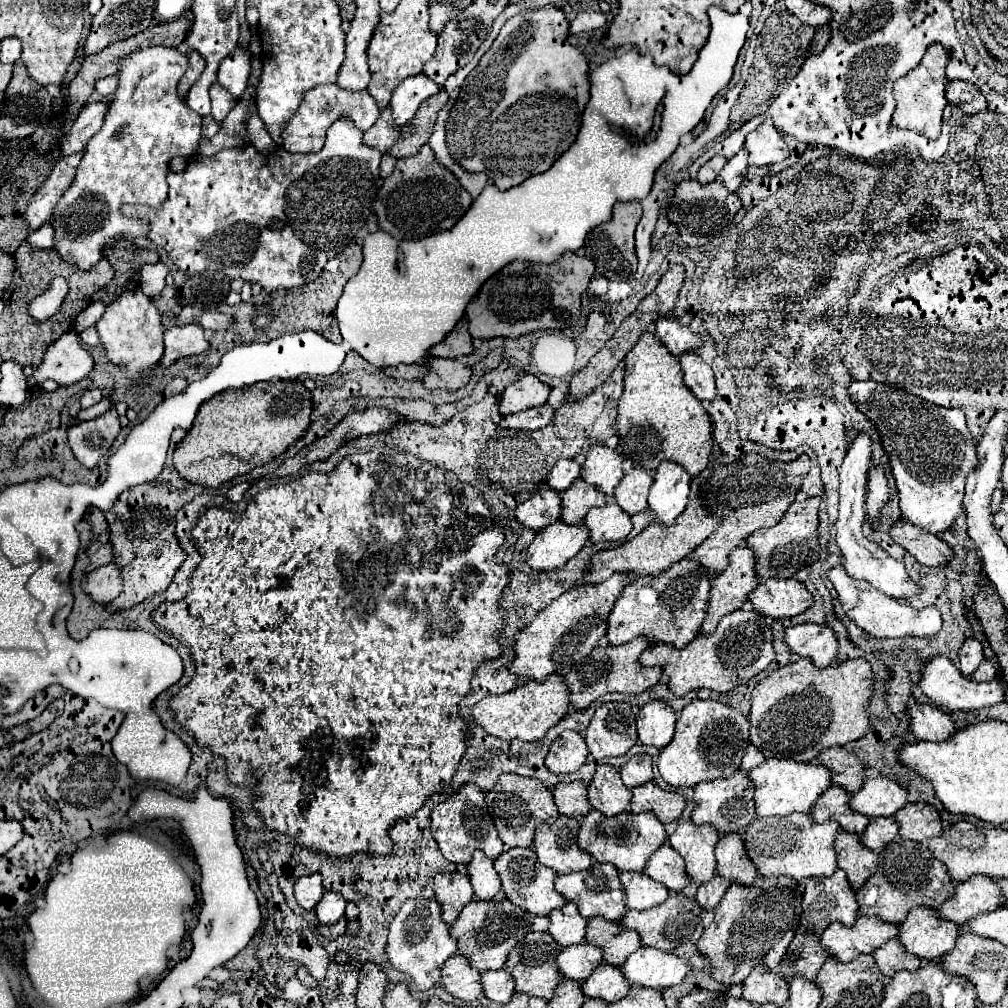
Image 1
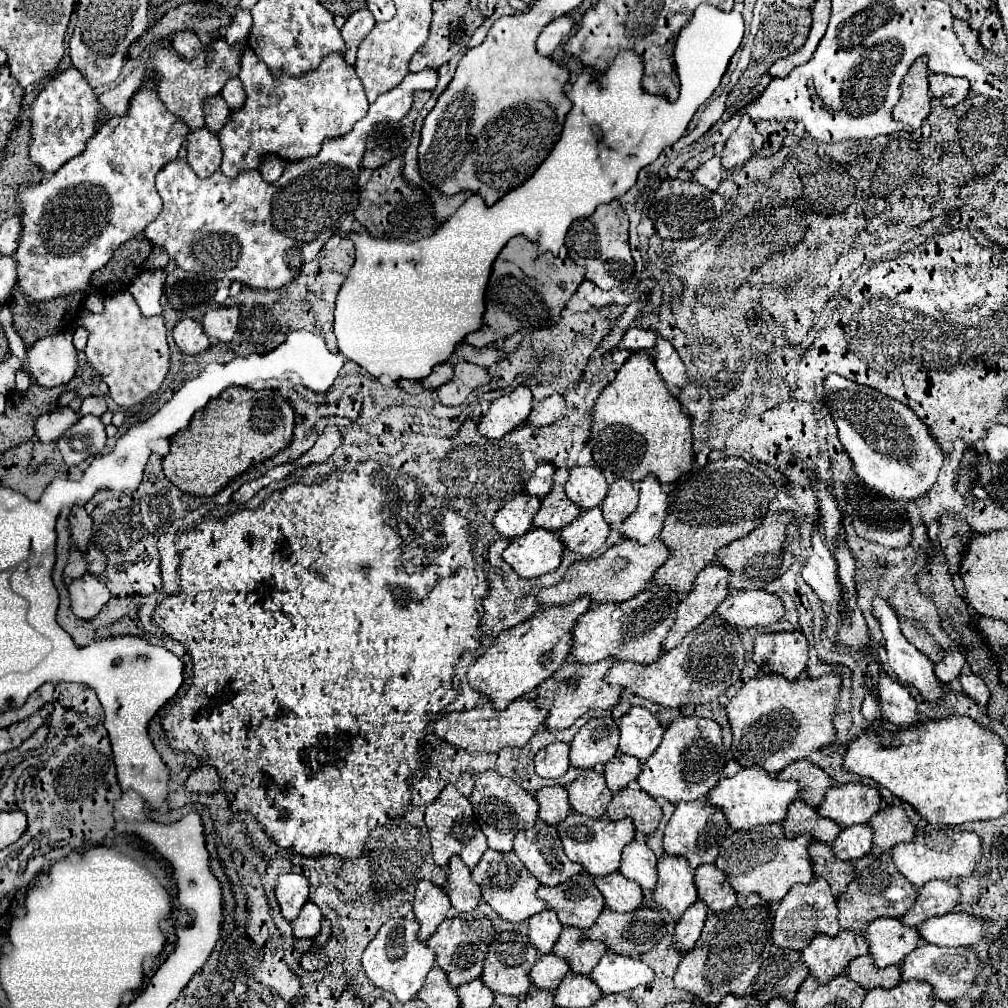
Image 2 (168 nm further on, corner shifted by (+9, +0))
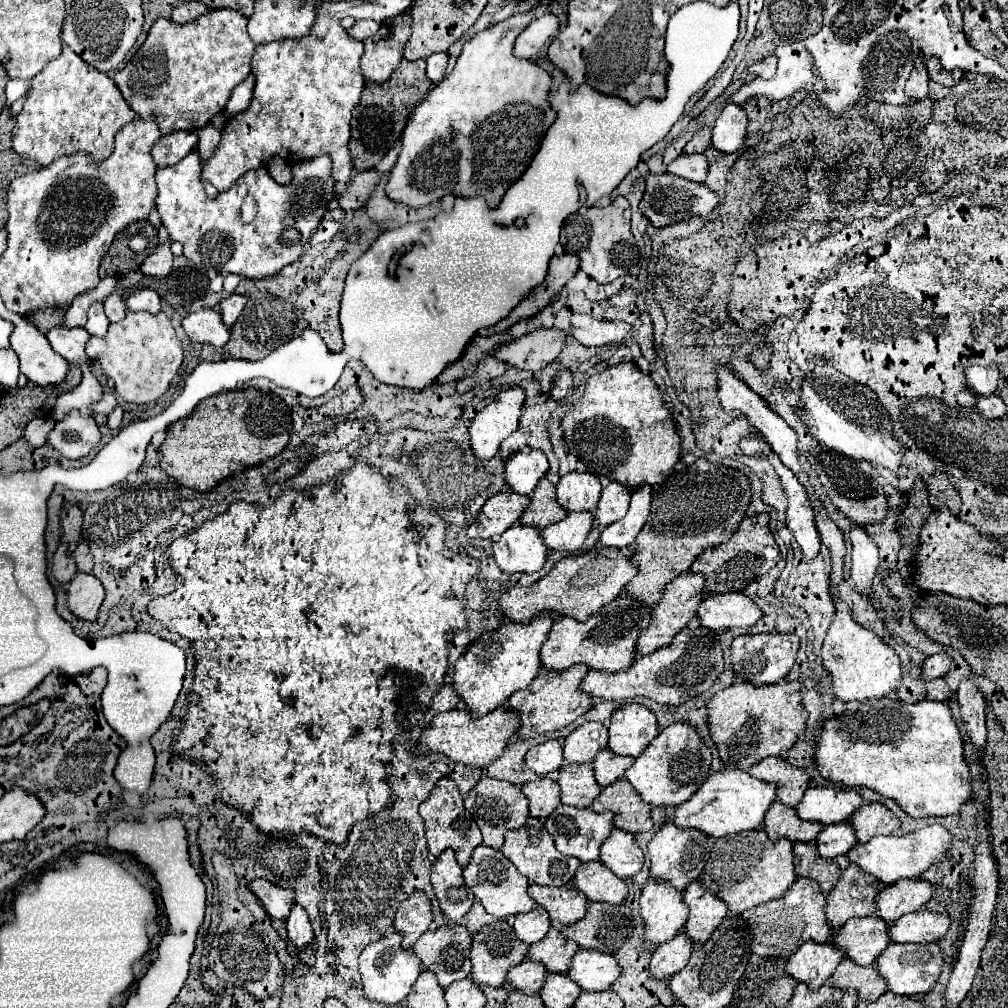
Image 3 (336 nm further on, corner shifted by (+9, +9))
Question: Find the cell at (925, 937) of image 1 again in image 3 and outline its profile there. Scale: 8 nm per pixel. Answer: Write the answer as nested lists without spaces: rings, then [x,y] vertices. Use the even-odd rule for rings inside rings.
[[[878,916],[848,920],[834,936],[834,942],[844,948],[846,956],[860,966],[870,966],[890,946],[890,922]]]

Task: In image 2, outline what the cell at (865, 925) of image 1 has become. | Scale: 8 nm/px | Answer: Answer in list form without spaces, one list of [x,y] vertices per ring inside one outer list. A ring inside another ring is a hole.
[[[840,931],[836,937],[828,935],[816,935],[812,943],[802,949],[802,961],[808,967],[810,975],[816,977],[822,985],[832,981],[832,977],[838,977],[846,971],[846,965],[868,953],[866,939],[862,933],[854,931]]]

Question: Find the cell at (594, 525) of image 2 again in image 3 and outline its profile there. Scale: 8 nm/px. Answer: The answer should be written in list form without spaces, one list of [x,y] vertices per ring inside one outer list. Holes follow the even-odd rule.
[[[570,512],[564,520],[550,524],[542,530],[544,542],[550,550],[578,552],[592,530],[592,512]]]

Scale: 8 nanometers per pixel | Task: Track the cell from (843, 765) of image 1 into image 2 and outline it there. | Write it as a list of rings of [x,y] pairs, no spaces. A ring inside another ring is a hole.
[[[794,761],[782,773],[776,775],[780,781],[798,781],[798,799],[810,807],[818,807],[824,799],[824,793],[834,787],[834,781],[818,765],[810,761]]]

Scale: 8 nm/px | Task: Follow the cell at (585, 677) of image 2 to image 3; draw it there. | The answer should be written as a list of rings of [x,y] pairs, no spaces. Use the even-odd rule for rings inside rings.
[[[574,664],[574,668],[568,668],[562,672],[542,672],[540,670],[540,674],[532,680],[532,684],[528,688],[524,688],[524,692],[512,694],[510,708],[516,710],[522,718],[518,736],[520,738],[534,738],[538,734],[554,732],[558,728],[568,726],[578,716],[584,716],[592,706],[592,696],[580,688],[586,672],[588,670],[584,664]]]

